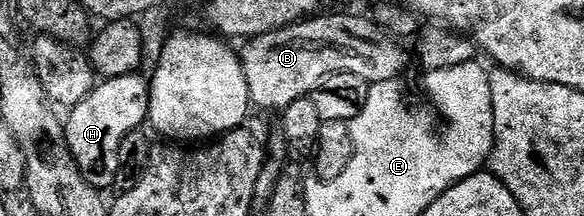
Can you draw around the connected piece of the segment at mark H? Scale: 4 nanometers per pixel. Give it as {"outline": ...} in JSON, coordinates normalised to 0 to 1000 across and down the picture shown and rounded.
{"outline":[[[233,333],[229,343],[216,343],[205,361],[185,361],[182,370],[171,375],[164,394],[159,426],[152,426],[152,444],[146,444],[146,463],[139,463],[139,481],[120,495],[118,523],[122,528],[116,546],[111,546],[111,579],[108,593],[108,620],[115,639],[115,681],[118,704],[128,727],[128,755],[132,778],[139,796],[139,815],[151,843],[152,856],[161,861],[164,880],[171,889],[183,889],[183,875],[197,843],[197,819],[204,806],[204,657],[211,657],[238,579],[250,569],[253,560],[252,523],[255,519],[255,463],[259,458],[259,403],[255,394],[253,366],[250,356],[243,361],[243,338]]]}

